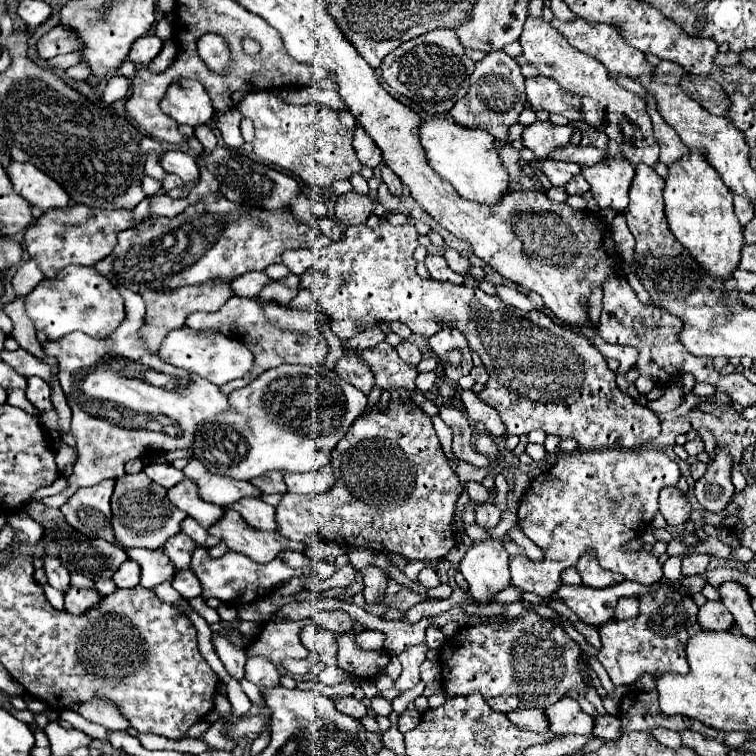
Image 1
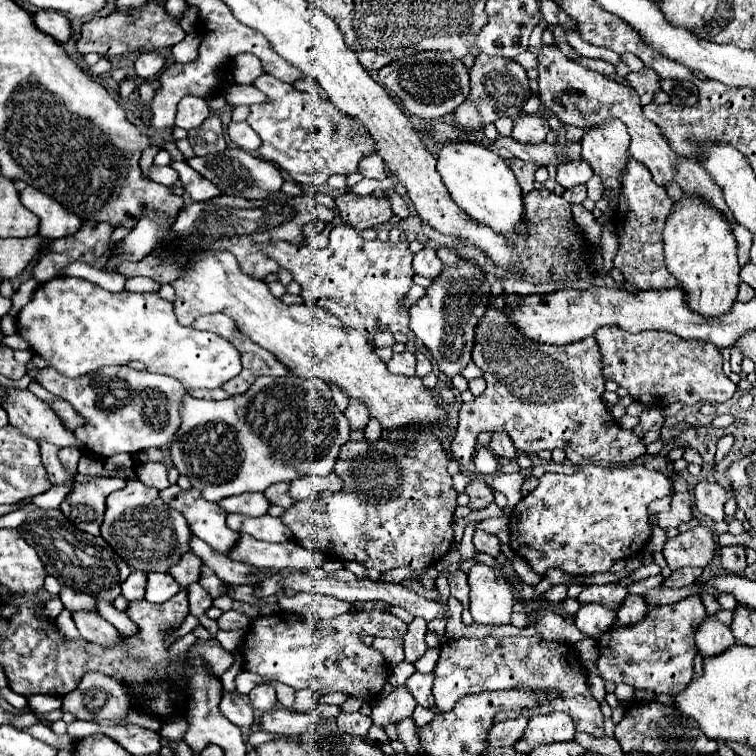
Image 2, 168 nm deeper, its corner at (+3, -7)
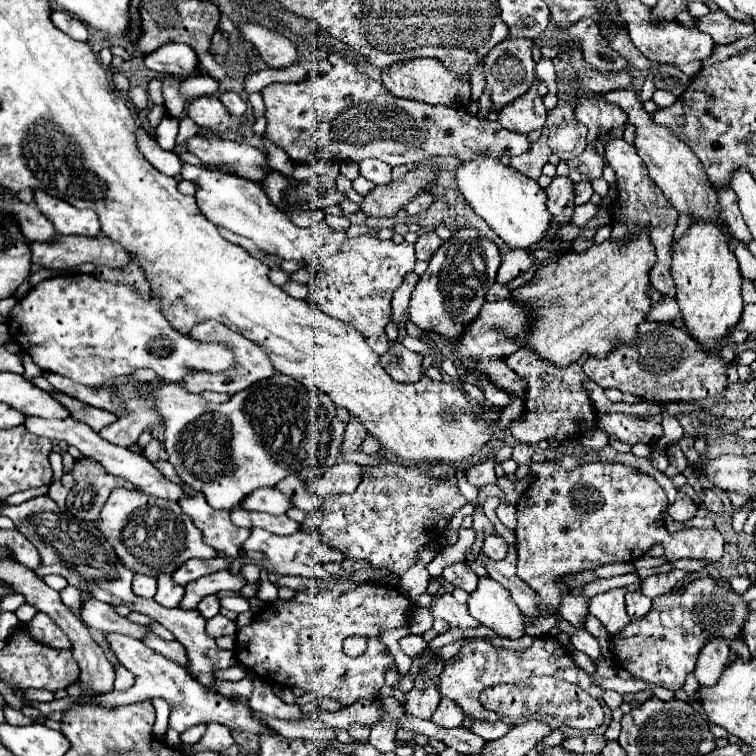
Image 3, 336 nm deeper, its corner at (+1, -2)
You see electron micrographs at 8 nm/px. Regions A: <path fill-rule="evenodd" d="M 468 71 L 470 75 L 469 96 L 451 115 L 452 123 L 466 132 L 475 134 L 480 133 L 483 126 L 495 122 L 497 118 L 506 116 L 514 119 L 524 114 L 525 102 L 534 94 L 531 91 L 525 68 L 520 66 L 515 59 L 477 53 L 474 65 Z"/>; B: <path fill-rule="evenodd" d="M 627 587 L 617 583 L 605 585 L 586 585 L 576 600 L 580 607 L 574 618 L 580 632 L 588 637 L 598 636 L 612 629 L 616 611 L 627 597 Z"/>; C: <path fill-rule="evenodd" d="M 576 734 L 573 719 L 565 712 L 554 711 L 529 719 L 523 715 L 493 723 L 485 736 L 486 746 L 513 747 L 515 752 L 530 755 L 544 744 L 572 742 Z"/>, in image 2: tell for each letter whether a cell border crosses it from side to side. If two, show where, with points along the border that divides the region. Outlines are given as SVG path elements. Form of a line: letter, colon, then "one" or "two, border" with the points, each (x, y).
A: one
B: two, border (580, 605), (596, 602), (611, 608), (614, 612)
C: two, border (528, 719), (520, 737), (513, 746)

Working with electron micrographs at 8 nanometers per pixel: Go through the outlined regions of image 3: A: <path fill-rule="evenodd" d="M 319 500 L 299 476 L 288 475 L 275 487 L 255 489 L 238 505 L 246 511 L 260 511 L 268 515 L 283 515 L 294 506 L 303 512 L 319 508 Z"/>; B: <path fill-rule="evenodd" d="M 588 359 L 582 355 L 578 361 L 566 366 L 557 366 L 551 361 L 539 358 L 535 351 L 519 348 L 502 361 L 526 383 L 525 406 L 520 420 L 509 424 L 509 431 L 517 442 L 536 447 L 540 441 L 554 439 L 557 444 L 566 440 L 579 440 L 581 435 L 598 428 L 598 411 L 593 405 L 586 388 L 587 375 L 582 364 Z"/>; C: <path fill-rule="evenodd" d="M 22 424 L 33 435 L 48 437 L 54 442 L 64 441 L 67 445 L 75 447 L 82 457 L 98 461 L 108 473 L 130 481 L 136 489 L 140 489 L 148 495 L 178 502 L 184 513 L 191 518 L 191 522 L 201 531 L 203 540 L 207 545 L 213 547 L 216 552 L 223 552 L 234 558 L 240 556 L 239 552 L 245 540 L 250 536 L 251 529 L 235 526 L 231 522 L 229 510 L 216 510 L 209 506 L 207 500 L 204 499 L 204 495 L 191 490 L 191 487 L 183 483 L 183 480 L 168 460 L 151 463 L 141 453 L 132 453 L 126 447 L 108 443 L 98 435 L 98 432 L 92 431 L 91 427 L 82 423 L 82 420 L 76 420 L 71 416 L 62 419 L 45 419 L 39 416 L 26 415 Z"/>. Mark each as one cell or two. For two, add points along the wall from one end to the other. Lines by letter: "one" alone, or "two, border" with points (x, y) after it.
A: two, border (274, 487), (280, 490), (294, 505)
B: one
C: two, border (154, 463), (154, 466), (168, 480), (174, 482), (181, 489), (183, 495), (178, 501)

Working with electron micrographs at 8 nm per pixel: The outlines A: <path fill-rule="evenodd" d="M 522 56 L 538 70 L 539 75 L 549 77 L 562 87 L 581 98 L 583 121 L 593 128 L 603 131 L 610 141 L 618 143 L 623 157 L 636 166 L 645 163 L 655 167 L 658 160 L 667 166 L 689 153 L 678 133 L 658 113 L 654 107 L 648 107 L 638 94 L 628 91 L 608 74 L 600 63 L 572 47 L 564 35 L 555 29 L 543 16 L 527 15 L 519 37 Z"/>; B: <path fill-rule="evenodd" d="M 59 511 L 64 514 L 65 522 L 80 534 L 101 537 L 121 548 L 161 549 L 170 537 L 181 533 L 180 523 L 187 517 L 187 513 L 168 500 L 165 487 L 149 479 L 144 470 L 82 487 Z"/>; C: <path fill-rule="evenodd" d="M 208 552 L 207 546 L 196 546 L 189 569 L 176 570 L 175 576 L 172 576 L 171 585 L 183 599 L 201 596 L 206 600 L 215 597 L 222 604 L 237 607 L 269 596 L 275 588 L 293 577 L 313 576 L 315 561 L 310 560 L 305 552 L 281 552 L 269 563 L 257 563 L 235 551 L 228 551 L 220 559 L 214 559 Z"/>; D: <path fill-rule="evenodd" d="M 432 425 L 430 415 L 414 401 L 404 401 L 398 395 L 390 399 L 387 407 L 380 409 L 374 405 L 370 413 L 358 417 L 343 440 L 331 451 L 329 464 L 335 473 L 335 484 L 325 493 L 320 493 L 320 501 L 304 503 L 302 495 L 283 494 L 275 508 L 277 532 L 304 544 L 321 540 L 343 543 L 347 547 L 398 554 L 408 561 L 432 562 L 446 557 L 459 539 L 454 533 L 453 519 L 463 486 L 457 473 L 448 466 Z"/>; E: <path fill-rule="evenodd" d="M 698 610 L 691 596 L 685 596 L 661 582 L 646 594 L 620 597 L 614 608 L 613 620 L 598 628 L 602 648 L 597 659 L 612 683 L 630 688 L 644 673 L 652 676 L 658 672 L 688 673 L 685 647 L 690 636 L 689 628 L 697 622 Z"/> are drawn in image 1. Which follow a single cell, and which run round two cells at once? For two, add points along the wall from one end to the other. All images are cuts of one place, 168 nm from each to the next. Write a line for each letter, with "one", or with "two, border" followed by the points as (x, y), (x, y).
A: two, border (647, 109), (654, 140), (658, 146), (659, 159)
B: two, border (115, 480), (110, 495), (110, 519), (111, 529), (118, 544)
C: two, border (189, 567), (199, 581), (201, 595)
D: one
E: two, border (637, 596), (637, 613), (629, 618), (613, 620)

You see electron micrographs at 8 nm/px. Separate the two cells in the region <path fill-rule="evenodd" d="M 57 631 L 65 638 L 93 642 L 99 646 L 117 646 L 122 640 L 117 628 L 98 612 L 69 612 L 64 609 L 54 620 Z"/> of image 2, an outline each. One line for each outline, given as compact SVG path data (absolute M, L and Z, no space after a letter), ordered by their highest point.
M64 609L61 614L54 620L56 623L57 631L63 634L65 638L73 639L76 641L83 642L84 639L80 636L77 626L73 621L72 613L69 610Z
M72 612L72 616L84 641L114 648L122 640L117 628L101 617L98 612Z

